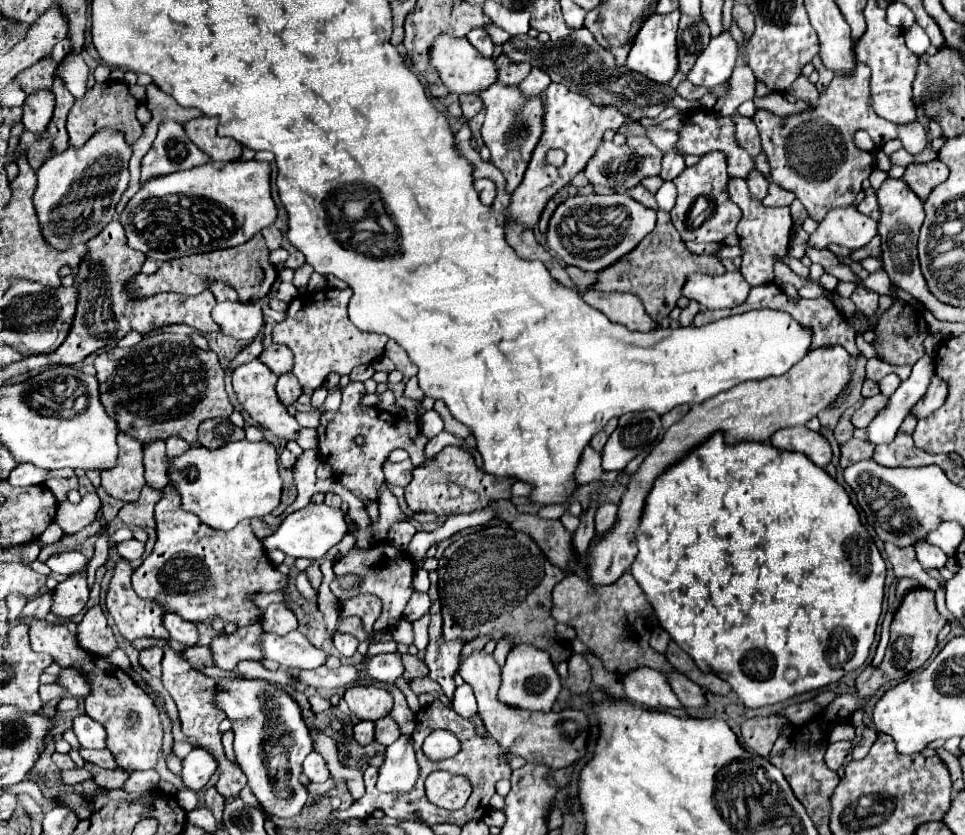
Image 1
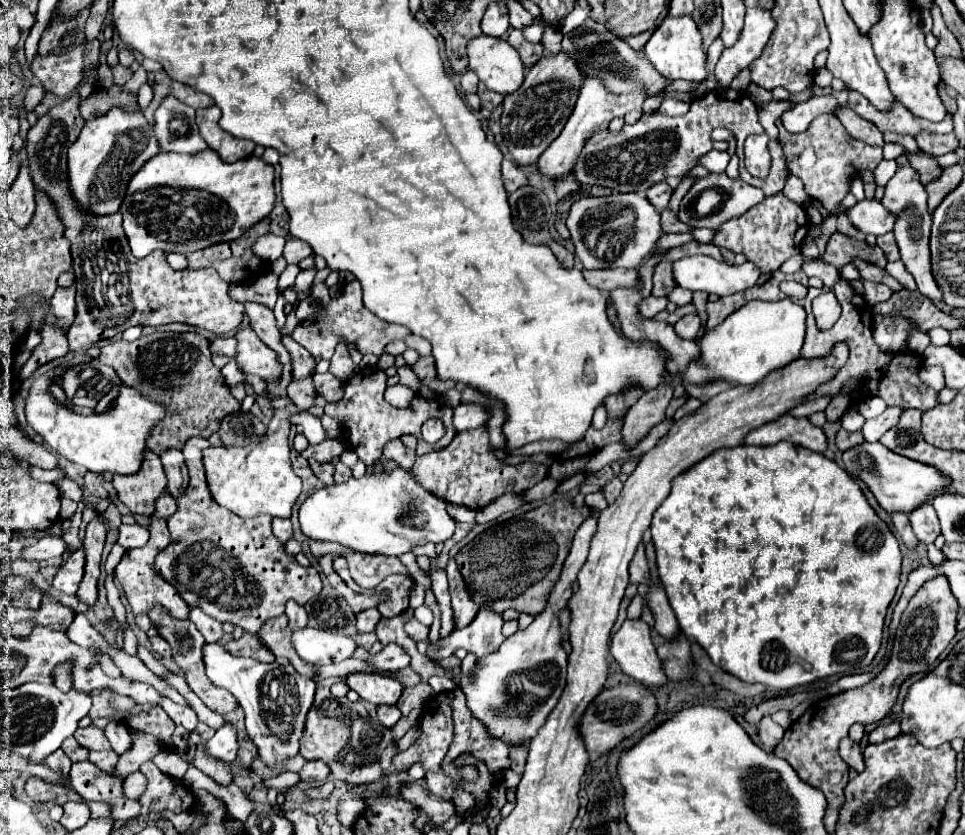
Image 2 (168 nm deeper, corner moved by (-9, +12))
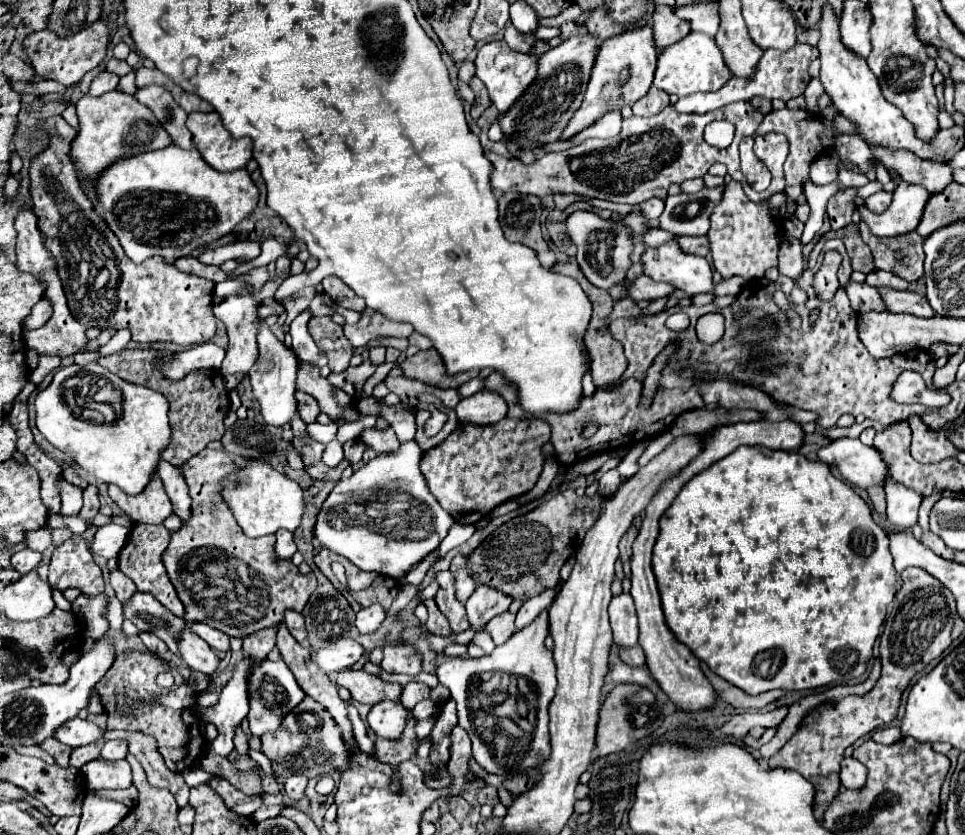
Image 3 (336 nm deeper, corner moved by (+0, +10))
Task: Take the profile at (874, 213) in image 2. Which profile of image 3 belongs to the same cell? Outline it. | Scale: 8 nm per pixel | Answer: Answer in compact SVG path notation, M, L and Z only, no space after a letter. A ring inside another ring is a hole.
M900 182L894 190L894 198L890 208L884 214L868 214L866 206L860 206L860 216L870 226L872 234L878 236L902 236L920 224L926 202L932 198L924 186Z

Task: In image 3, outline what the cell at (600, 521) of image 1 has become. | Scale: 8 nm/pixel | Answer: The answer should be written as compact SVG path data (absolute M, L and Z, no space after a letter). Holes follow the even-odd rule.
M614 468L614 470L606 472L606 474L600 478L600 492L602 492L604 496L610 496L610 494L620 486L620 482L622 482L622 476L620 476L620 472Z

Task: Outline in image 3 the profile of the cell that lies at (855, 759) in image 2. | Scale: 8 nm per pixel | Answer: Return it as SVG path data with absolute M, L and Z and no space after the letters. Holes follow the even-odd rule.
M844 758L844 760L842 760L840 778L842 778L842 786L844 786L844 788L860 790L860 788L866 784L868 770L866 770L862 764L858 764L854 758Z

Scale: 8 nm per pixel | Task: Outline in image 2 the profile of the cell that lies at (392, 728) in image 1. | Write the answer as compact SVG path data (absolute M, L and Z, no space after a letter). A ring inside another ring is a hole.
M417 684L413 688L405 688L395 706L401 710L403 716L407 716L413 708L421 708L431 694L433 694L433 690L429 684Z

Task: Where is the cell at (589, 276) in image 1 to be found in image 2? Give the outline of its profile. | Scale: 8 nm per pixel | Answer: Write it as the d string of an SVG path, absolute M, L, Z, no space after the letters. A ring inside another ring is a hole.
M603 268L603 270L583 270L585 280L599 288L601 292L609 292L613 288L627 288L637 284L637 270L627 268Z

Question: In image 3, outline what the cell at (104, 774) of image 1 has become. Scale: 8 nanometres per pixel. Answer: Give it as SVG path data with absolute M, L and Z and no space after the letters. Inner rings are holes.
M98 740L98 742L86 744L86 746L72 748L72 754L70 754L70 766L80 768L80 766L84 766L86 762L98 758L98 756L100 756L100 750L102 750L102 744L104 744L104 740Z

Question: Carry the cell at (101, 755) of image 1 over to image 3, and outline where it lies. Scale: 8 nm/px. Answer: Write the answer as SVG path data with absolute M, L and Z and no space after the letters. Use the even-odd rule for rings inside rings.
M70 718L68 722L64 722L56 732L54 732L54 738L60 740L62 744L66 746L82 746L82 744L90 744L90 742L96 742L98 738L102 738L102 730L90 722L90 720L82 720L82 718Z

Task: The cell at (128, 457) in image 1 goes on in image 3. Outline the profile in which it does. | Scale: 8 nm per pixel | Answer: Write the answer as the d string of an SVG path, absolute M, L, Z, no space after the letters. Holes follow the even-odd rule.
M154 474L150 486L138 496L128 496L126 492L118 490L118 486L110 486L108 494L130 516L132 522L164 524L164 520L174 514L172 502L166 496L158 474Z

